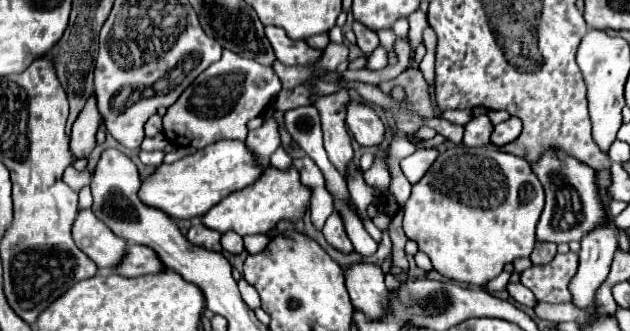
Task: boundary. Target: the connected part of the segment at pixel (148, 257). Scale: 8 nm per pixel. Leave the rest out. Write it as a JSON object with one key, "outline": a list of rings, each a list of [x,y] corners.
{"outline":[[[128,243],[128,255],[122,259],[120,267],[114,267],[112,271],[118,275],[128,275],[128,277],[140,277],[148,273],[160,271],[164,265],[156,257],[156,253],[150,247],[144,245],[134,245]]]}

